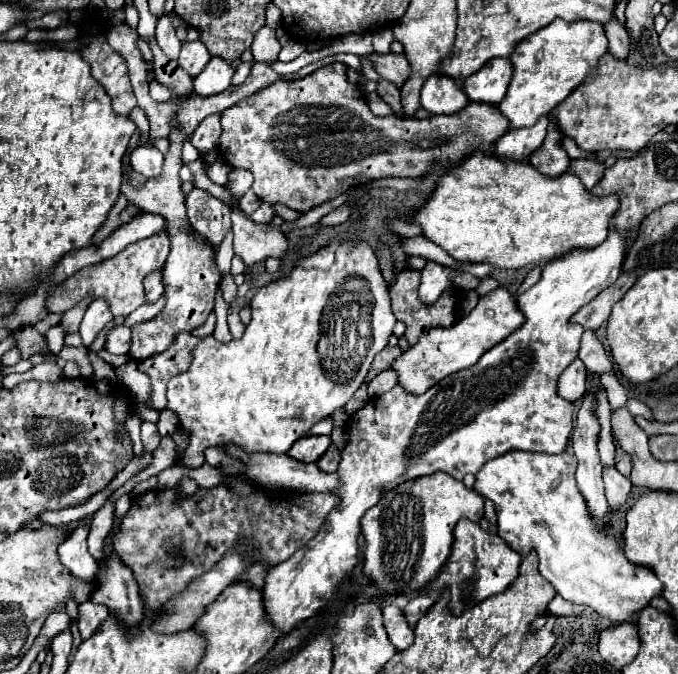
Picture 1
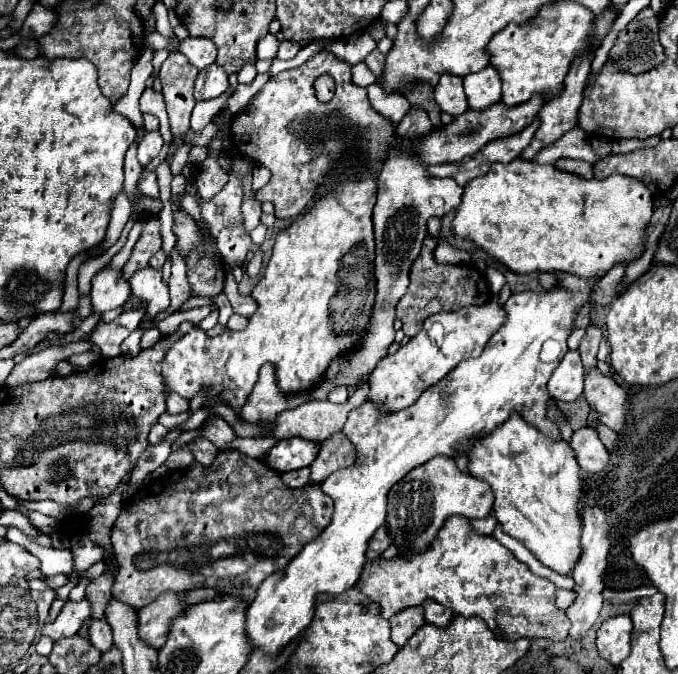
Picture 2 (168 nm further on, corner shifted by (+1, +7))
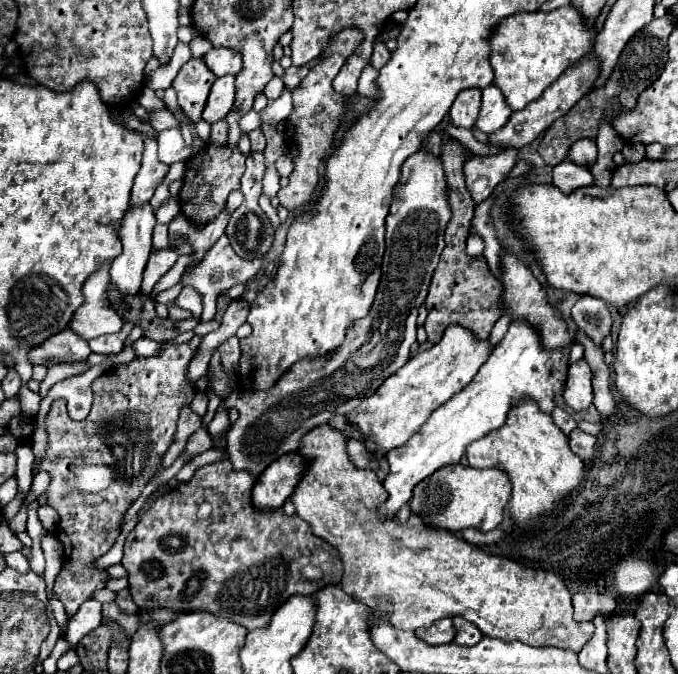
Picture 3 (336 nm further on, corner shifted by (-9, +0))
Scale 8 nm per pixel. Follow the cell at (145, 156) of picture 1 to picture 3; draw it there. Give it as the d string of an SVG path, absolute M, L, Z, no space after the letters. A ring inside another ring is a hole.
M163 130L159 132L159 160L163 164L173 164L173 162L185 162L191 156L191 148L183 144L181 132L179 130Z

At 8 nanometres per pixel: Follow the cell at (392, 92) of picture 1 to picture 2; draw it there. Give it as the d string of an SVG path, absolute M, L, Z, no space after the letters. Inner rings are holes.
M373 49L367 59L365 59L367 67L377 75L377 79L381 79L381 73L383 73L383 65L385 65L385 55L379 51L379 49Z

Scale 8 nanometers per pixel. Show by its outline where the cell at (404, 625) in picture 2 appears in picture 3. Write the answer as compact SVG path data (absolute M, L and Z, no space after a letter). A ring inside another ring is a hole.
M441 618L437 622L433 622L427 628L419 628L415 630L415 636L431 646L439 646L439 644L449 644L453 640L453 624L451 618Z

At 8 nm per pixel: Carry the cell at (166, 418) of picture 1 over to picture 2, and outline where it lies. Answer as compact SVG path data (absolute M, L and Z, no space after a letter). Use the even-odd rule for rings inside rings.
M171 393L167 397L167 413L177 415L177 413L183 413L187 409L189 409L189 401L185 397L181 397L179 393Z

